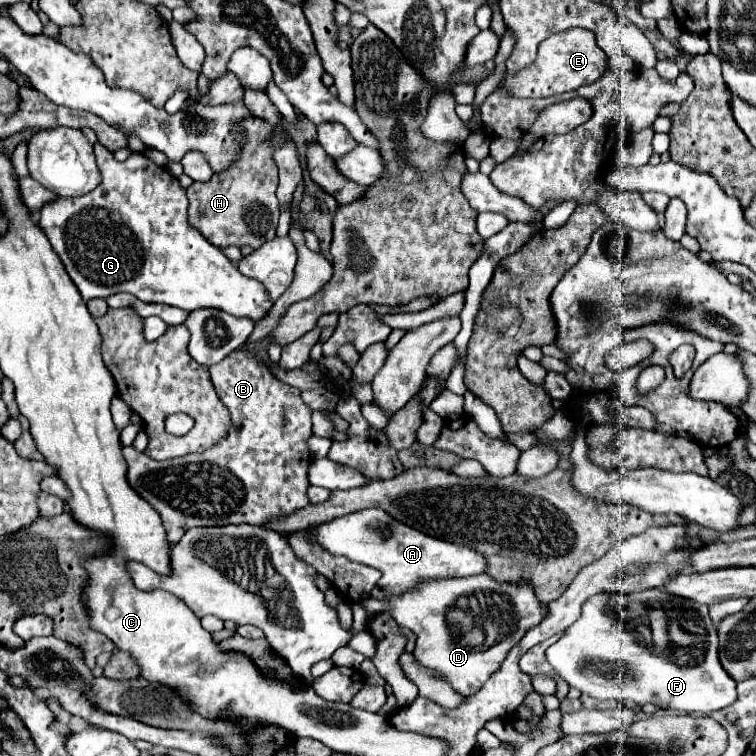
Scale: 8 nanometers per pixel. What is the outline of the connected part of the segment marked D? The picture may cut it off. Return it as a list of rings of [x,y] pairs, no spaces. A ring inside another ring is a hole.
[[[479,574],[479,576],[467,576],[467,578],[443,578],[443,580],[429,580],[419,584],[415,590],[405,592],[403,596],[391,596],[391,598],[369,598],[363,600],[367,612],[381,612],[381,610],[391,610],[393,618],[397,620],[397,624],[411,628],[417,634],[417,646],[413,656],[427,668],[437,670],[441,676],[445,676],[449,680],[449,684],[463,696],[471,696],[475,694],[485,682],[487,678],[499,668],[499,664],[503,662],[503,656],[507,656],[507,652],[523,638],[523,634],[533,628],[535,624],[539,624],[539,620],[545,616],[545,606],[535,598],[533,588],[529,584],[499,584],[493,582],[489,576]],[[461,598],[469,600],[469,598],[477,598],[477,608],[473,610],[473,606],[469,606],[465,602],[465,606],[461,604]],[[459,612],[465,612],[467,618],[475,618],[471,628],[465,630],[459,622]]]

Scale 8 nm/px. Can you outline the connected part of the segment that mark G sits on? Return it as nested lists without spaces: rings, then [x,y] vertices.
[[[99,142],[93,144],[97,166],[101,172],[101,184],[85,196],[55,198],[39,210],[39,224],[43,226],[53,250],[61,258],[73,284],[79,288],[83,300],[107,298],[117,292],[129,292],[143,302],[159,302],[187,312],[197,308],[219,308],[233,316],[247,316],[261,320],[273,306],[263,286],[257,280],[241,276],[237,266],[209,240],[205,240],[189,222],[189,200],[185,188],[165,166],[157,166],[141,152],[133,152],[125,162],[113,158]]]

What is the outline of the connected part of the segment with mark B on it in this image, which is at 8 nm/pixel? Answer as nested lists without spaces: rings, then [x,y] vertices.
[[[235,350],[219,364],[210,366],[209,372],[215,392],[229,408],[232,421],[231,432],[215,444],[215,448],[205,454],[191,454],[167,462],[155,462],[133,446],[123,448],[129,486],[159,512],[169,544],[175,544],[191,526],[227,526],[243,522],[263,526],[273,518],[291,516],[309,504],[307,468],[311,456],[307,440],[311,438],[311,408],[303,402],[301,391],[269,374],[269,368],[247,350]]]

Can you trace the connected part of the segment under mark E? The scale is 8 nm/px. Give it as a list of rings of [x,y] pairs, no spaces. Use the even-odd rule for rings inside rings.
[[[571,28],[543,40],[543,44],[539,46],[535,64],[515,76],[505,76],[503,82],[507,84],[511,94],[519,98],[527,98],[527,96],[539,98],[539,96],[561,94],[561,92],[569,92],[569,90],[577,90],[581,86],[593,84],[603,76],[605,70],[609,70],[609,58],[595,44],[595,34],[591,30]]]

